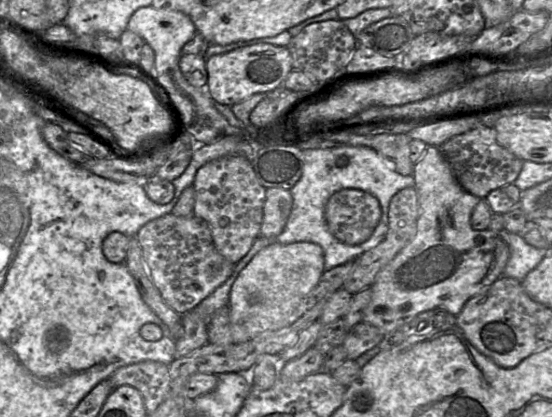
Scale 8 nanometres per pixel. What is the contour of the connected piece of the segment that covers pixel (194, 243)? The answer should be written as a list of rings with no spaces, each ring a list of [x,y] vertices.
[[[168,213],[143,225],[136,238],[154,285],[165,303],[179,315],[193,310],[233,272],[235,264],[229,262],[215,249],[208,223],[194,215],[182,217]]]

